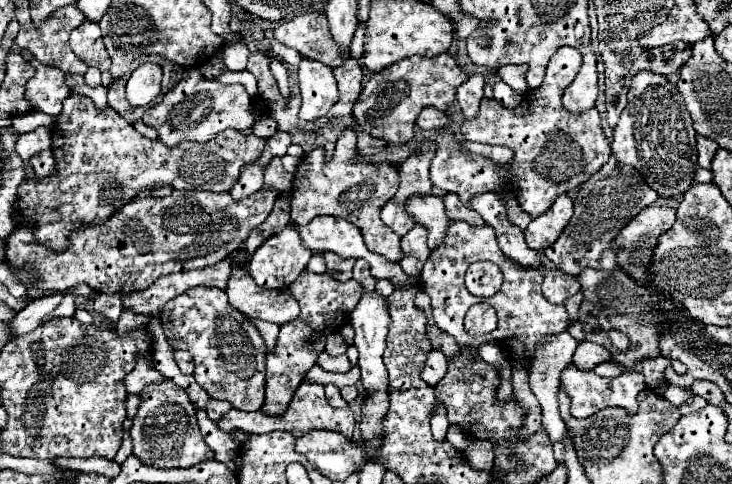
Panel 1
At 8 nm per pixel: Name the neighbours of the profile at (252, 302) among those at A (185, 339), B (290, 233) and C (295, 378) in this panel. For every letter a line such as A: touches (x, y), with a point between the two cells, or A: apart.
A: touches (234, 307)
B: touches (262, 287)
C: touches (298, 306)

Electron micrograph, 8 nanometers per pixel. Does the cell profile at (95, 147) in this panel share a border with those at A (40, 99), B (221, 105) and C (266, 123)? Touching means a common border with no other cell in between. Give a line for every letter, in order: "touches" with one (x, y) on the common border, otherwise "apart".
A: touches (62, 103)
B: touches (202, 142)
C: touches (258, 135)

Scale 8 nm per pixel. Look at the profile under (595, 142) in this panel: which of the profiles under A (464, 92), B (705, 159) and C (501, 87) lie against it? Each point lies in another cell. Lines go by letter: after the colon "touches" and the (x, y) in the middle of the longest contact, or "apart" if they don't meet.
A: touches (477, 112)
B: apart
C: touches (505, 106)

